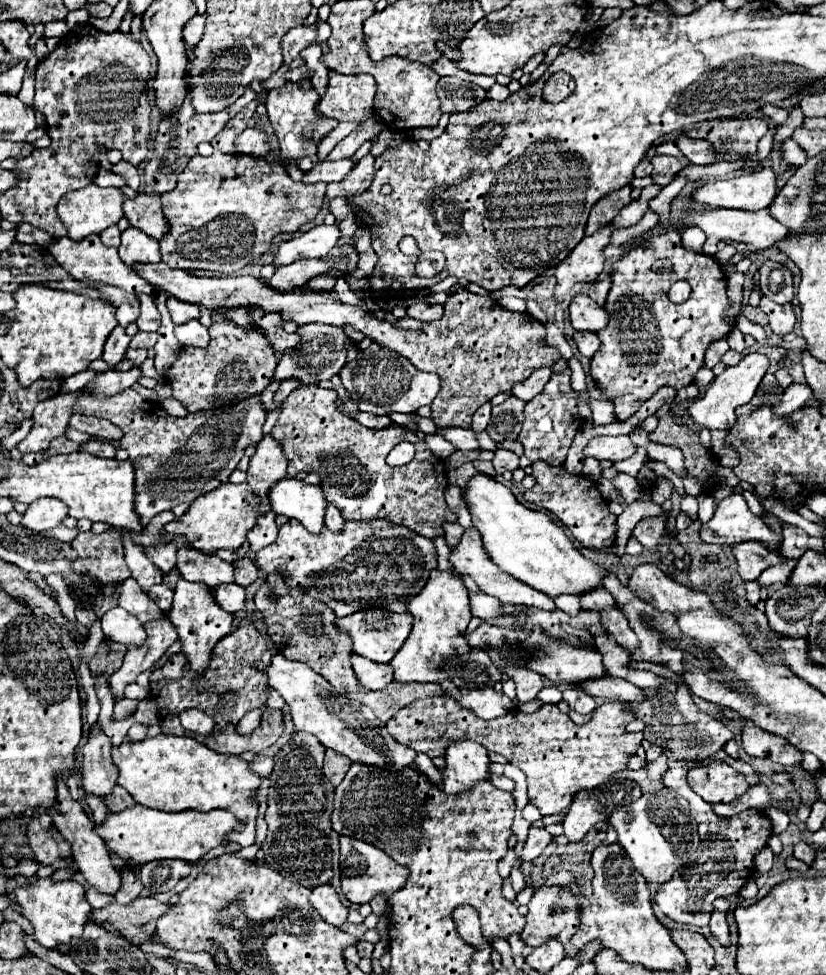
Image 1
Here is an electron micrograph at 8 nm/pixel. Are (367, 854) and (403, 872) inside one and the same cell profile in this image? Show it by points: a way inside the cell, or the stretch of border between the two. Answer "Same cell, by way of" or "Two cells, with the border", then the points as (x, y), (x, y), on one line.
Same cell, by way of (383, 869)

